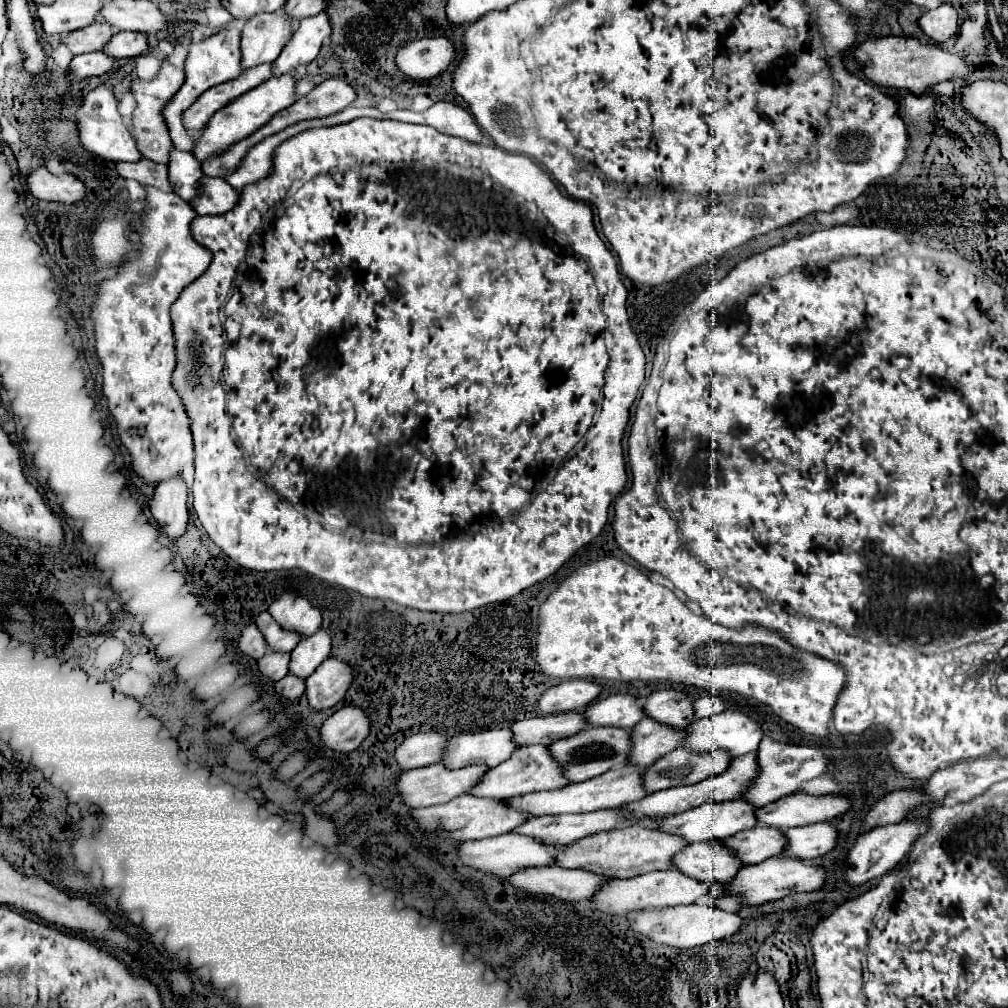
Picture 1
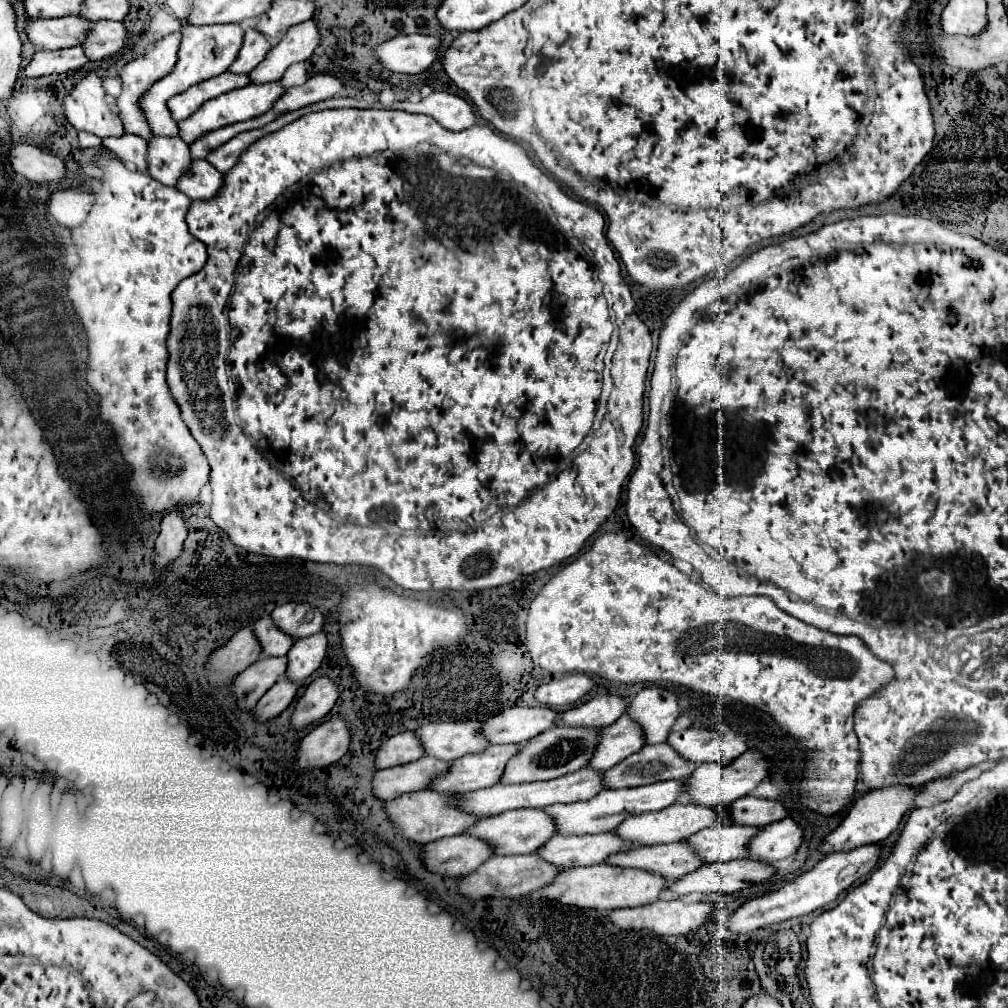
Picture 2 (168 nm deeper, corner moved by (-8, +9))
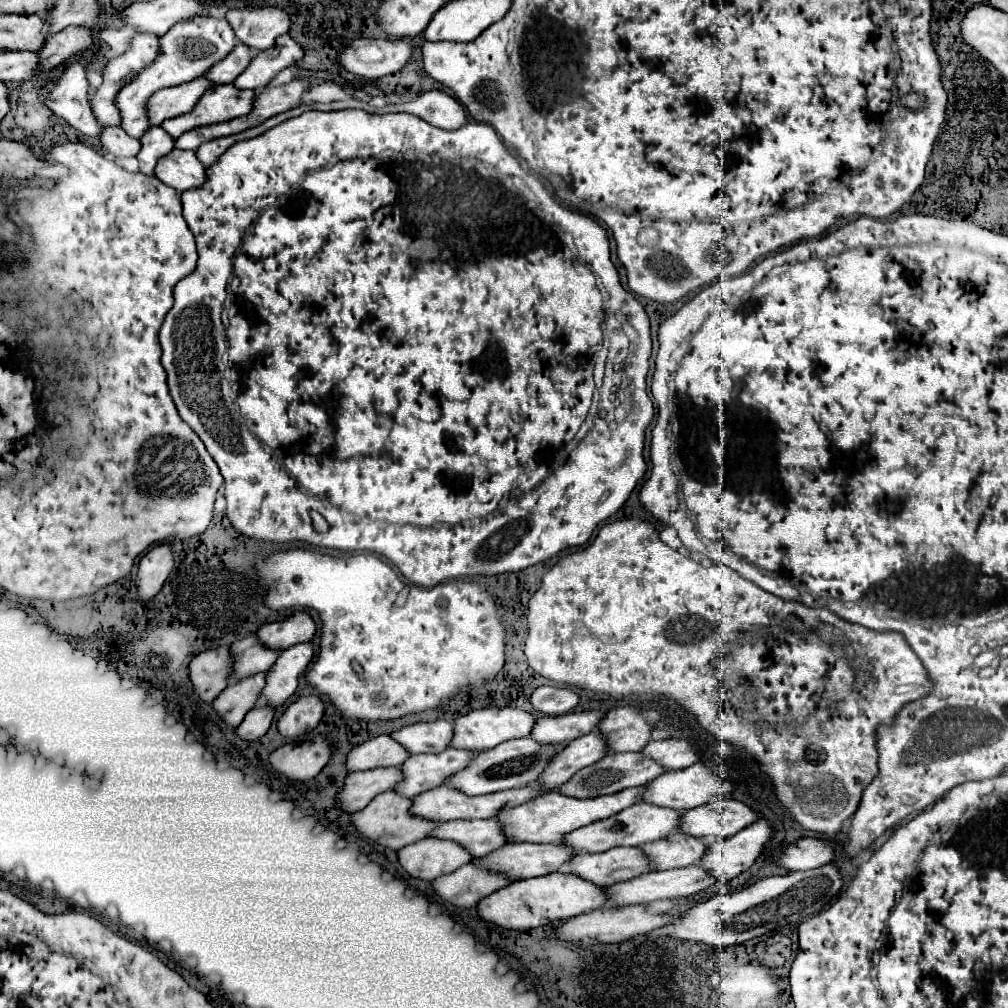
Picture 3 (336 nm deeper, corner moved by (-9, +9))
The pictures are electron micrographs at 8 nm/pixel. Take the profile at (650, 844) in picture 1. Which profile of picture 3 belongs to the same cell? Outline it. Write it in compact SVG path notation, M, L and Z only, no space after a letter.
M508 843L484 859L476 859L486 869L508 873L514 879L540 877L558 871L566 861L576 855L568 845L542 845L542 843Z

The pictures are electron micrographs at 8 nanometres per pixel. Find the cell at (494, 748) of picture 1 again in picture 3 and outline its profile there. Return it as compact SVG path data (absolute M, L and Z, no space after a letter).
M432 721L432 723L414 723L394 731L392 737L404 745L410 753L442 753L450 747L454 737L454 723L450 721Z

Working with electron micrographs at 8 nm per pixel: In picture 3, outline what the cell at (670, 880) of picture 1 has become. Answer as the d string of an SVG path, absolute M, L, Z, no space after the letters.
M556 871L552 875L544 877L532 877L532 879L520 879L512 885L492 893L490 897L484 897L478 903L478 913L490 923L496 923L504 929L516 929L516 931L528 931L552 921L570 919L580 913L588 913L594 909L604 907L608 903L608 889L598 887L596 883L590 883L570 871Z

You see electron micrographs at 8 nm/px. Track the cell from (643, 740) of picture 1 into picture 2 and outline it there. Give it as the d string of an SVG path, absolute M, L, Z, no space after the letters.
M621 715L613 725L599 731L599 743L595 747L593 757L589 759L587 767L597 771L607 771L607 767L617 765L623 757L637 753L643 747L641 729L631 721L627 715Z

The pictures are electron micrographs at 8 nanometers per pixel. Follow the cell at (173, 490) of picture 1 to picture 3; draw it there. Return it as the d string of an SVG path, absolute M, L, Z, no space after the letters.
M156 545L140 559L136 585L144 601L154 597L162 589L172 567L174 567L174 553L170 545Z

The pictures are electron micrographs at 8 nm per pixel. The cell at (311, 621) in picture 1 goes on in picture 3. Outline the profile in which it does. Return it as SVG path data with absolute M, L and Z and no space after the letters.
M296 611L294 615L282 621L262 625L256 635L266 647L288 649L296 643L310 641L314 633L316 633L316 623L312 621L312 617L306 611Z

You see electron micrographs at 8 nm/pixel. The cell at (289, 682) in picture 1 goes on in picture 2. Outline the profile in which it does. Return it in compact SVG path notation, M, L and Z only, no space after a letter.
M283 677L283 681L279 681L279 685L273 685L261 699L259 705L255 705L253 709L253 717L255 721L269 721L273 717L277 717L281 711L285 711L289 707L289 703L295 697L297 691L297 683L291 683L289 679Z

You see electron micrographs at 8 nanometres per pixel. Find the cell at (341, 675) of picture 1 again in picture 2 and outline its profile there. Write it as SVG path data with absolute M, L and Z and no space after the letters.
M329 677L315 679L307 687L303 697L297 701L295 711L289 719L291 727L293 729L303 729L303 727L309 727L309 725L317 723L319 719L323 719L333 709L337 697L339 697L337 687Z

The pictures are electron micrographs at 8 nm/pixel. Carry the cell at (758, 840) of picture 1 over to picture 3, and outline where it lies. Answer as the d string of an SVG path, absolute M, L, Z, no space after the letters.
M672 833L662 841L642 845L642 851L650 857L656 871L662 871L700 863L708 845L710 843L700 837L688 837L686 833Z

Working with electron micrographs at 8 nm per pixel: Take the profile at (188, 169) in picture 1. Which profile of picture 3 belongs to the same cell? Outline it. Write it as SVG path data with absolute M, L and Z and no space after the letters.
M150 127L146 135L140 139L140 143L142 143L142 149L136 155L136 159L140 161L140 171L152 177L160 157L166 157L166 153L174 149L174 139L168 137L168 133L164 133L162 127Z

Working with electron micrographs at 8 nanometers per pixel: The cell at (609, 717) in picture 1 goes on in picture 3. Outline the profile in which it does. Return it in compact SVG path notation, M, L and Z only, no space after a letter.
M570 711L556 717L542 717L530 735L540 743L568 745L570 741L598 729L598 721L602 717L602 711Z

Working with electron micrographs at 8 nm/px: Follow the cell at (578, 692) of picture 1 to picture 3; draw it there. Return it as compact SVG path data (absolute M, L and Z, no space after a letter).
M544 685L534 689L530 703L536 711L544 715L562 715L572 711L580 701L580 695L572 687L554 687Z

